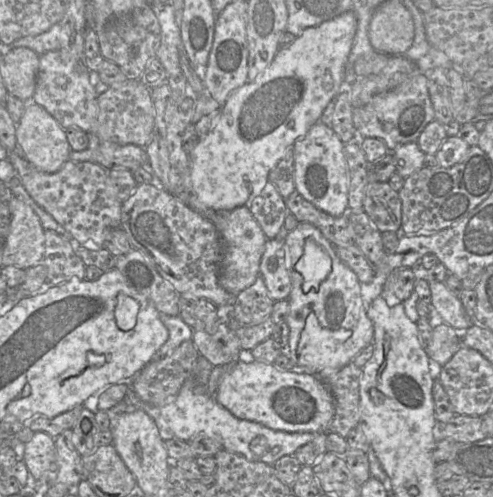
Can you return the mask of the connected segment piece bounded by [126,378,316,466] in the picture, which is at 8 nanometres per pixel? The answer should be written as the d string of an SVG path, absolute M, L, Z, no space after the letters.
M190 378L175 398L164 406L154 406L140 401L129 386L126 402L142 409L154 420L163 440L176 438L189 441L196 436L207 436L219 442L223 449L241 455L248 461L264 462L271 466L283 456L294 455L298 448L316 436L310 432L273 430L257 422L239 419L219 405L214 397L197 386Z

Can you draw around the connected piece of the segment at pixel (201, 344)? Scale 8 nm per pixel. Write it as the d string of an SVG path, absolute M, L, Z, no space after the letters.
M223 323L218 324L214 333L193 331L191 341L199 354L213 366L239 361L240 341L234 331Z

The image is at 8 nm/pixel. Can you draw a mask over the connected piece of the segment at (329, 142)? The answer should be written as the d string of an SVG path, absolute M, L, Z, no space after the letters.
M316 122L293 145L296 191L320 210L334 217L348 211L349 171L344 154L345 144L331 126Z

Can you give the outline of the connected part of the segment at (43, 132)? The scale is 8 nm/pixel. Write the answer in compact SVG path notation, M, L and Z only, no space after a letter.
M35 102L27 103L25 112L16 125L16 138L22 156L42 172L56 172L69 160L71 148L65 130L46 109Z

